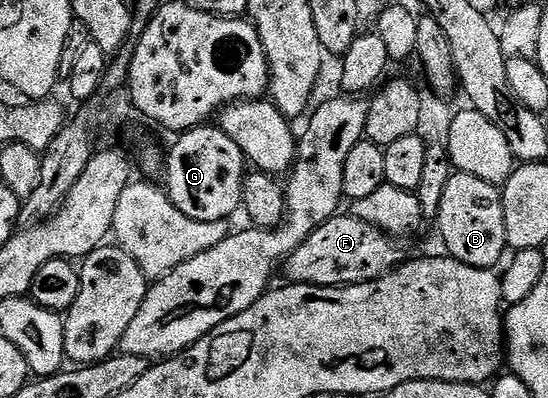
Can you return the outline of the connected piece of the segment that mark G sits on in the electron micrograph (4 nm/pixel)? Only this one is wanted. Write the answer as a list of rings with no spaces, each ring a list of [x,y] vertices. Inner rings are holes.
[[[200,127],[188,129],[178,138],[179,141],[171,149],[171,154],[165,157],[165,172],[167,171],[167,198],[174,203],[177,211],[189,215],[189,219],[198,221],[227,221],[236,212],[240,212],[243,203],[243,179],[245,176],[245,158],[241,147],[229,139],[218,127]]]

